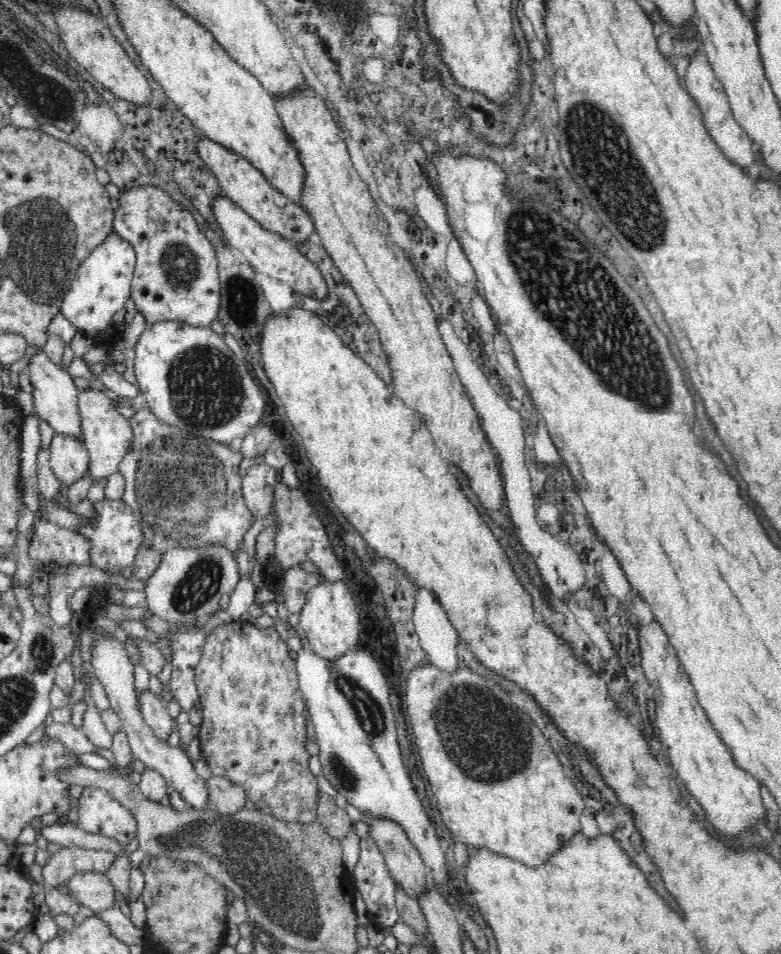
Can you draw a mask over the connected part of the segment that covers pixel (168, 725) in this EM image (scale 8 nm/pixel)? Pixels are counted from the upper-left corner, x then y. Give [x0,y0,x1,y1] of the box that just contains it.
[137,690,173,741]

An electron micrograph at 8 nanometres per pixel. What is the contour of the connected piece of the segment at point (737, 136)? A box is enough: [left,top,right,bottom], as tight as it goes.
[682,52,756,171]

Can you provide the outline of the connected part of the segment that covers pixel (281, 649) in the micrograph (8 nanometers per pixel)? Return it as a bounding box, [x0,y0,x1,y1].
[196,621,319,823]

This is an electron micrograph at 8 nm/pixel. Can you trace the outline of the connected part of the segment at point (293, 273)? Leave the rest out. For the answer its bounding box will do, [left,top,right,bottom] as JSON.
[208,195,329,300]

